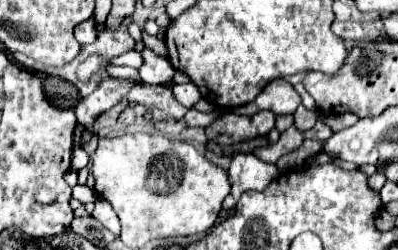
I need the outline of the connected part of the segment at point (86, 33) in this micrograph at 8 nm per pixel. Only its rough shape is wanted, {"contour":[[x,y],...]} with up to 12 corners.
{"contour":[[82,21],[74,35],[80,45],[94,43],[98,37],[96,21]]}

